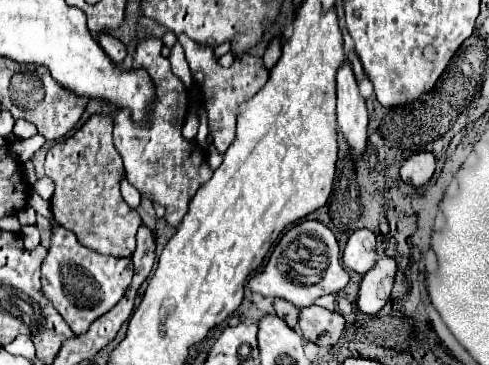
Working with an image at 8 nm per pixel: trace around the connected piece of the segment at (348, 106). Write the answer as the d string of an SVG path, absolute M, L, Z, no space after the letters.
M345 61L337 71L337 125L341 127L347 143L363 153L367 143L367 109L359 95L359 87L351 65Z

